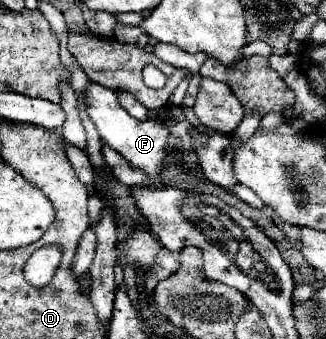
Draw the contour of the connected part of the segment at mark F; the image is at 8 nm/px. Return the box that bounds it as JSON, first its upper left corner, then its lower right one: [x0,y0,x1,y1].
[85,82,169,184]

